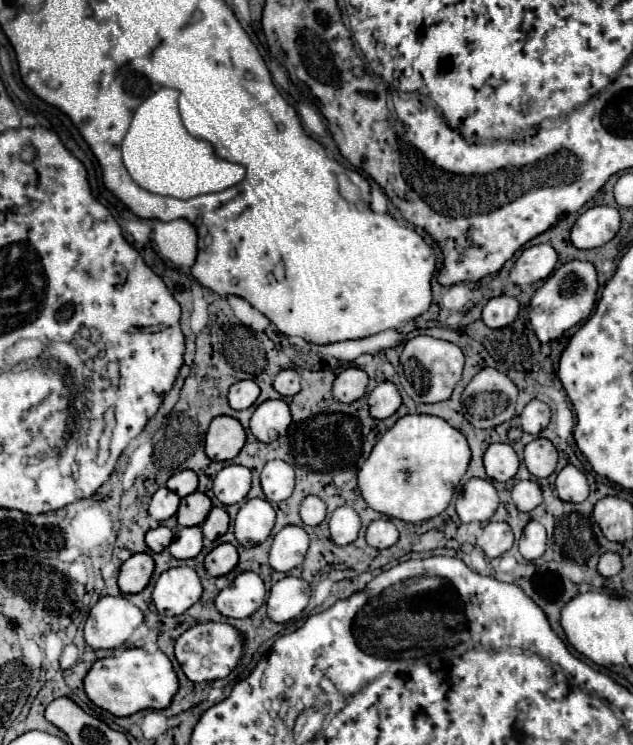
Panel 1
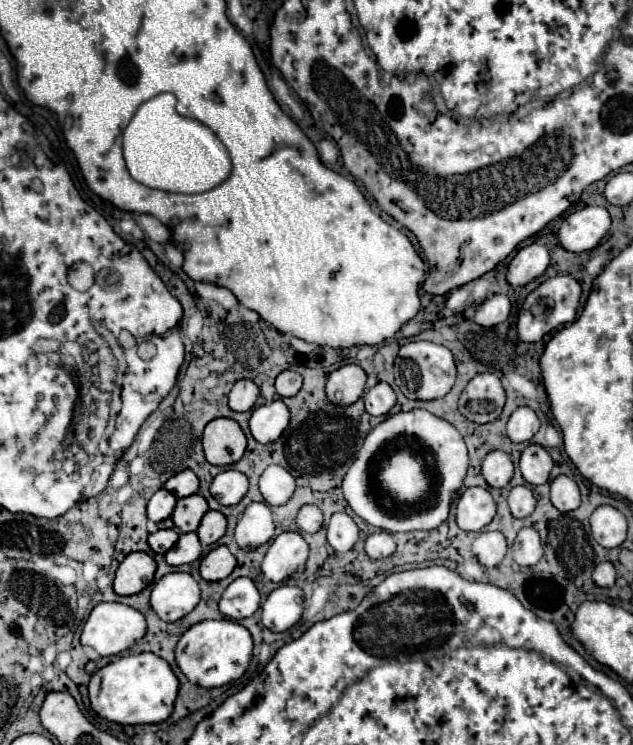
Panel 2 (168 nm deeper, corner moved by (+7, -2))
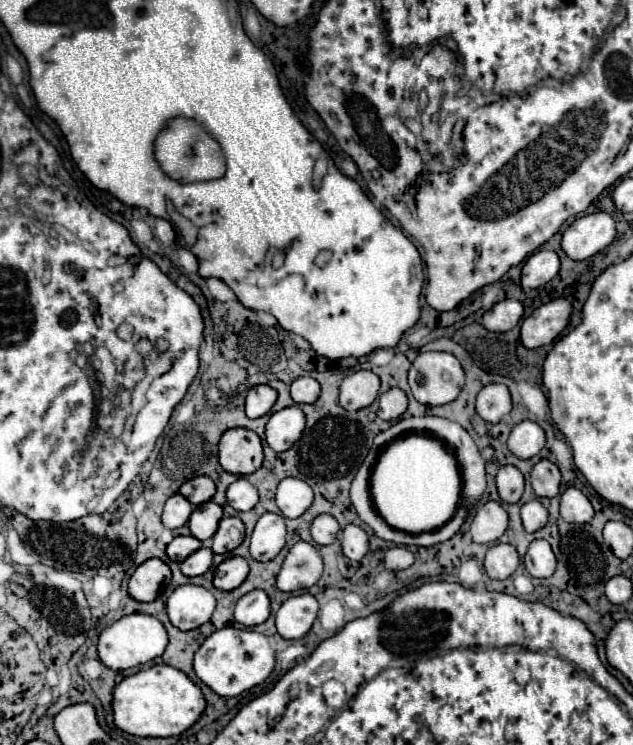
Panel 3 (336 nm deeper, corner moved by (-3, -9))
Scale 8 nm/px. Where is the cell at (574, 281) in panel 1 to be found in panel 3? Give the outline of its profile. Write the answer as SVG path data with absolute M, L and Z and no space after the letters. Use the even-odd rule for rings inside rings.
M558 297L550 303L540 305L522 323L520 341L526 349L536 349L552 343L568 325L572 317L572 301Z

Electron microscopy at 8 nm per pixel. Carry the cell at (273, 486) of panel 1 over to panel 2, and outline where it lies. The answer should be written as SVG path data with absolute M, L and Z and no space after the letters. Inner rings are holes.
M268 466L260 476L260 492L268 506L282 506L286 504L296 490L296 482L292 474L282 466Z

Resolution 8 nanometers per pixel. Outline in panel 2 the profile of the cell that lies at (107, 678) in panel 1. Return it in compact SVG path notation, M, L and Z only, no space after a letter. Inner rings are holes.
M130 654L112 660L108 666L100 668L90 680L90 702L98 716L116 724L158 724L164 722L172 710L178 696L180 682L174 670L156 654Z

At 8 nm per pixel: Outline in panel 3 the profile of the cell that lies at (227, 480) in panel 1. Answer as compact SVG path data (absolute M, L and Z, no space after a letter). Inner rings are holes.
M240 477L228 487L226 501L236 511L250 511L258 503L258 489L248 479Z

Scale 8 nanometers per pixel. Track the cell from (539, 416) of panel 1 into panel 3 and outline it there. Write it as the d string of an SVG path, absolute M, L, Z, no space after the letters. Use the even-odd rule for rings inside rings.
M526 419L512 429L508 437L508 449L520 459L530 459L540 453L540 449L544 447L544 441L546 441L544 429L538 423Z

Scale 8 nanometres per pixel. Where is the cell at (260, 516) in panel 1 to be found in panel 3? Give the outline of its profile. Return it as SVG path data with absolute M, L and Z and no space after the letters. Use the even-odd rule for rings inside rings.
M264 513L250 537L250 555L256 561L274 559L286 543L284 517L278 513Z

